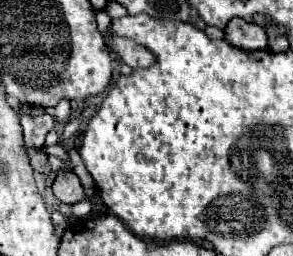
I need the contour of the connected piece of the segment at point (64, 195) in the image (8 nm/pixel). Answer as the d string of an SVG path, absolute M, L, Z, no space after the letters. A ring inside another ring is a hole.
M65 169L57 171L57 177L55 177L53 185L51 185L51 191L61 203L69 203L69 205L85 199L79 177L73 171L65 171Z

